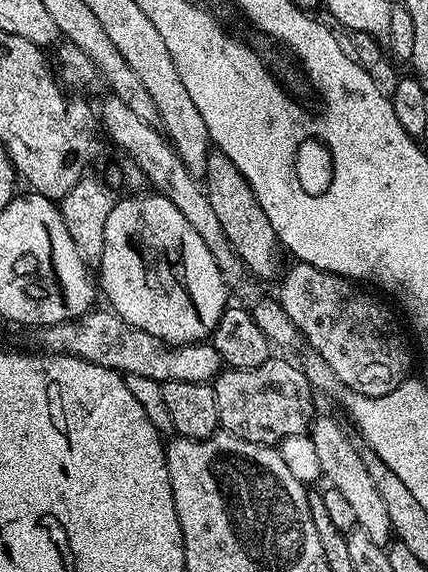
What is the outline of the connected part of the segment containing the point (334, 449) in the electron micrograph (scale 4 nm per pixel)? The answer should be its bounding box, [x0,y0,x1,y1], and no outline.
[311,415,393,546]

